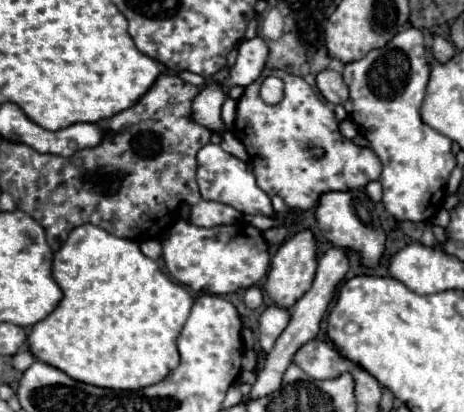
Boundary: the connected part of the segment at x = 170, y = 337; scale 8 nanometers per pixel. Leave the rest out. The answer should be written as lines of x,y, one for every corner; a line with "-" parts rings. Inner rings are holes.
95,225
75,227
53,257
53,279
63,289
63,299
53,313
33,325
33,331
27,337
29,351
35,359
59,367
59,371
81,383
123,391
159,383
179,365
177,337
191,313
193,297
185,287
173,283
153,259
145,257
139,243
119,239

